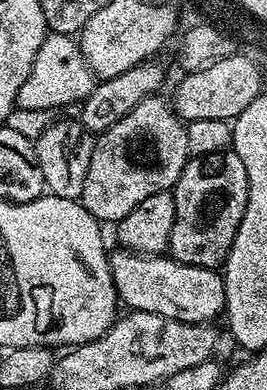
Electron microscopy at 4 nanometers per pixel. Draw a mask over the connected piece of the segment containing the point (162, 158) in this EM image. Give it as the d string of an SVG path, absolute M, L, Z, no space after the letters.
M154 94L149 99L141 99L138 105L134 105L134 109L130 109L126 113L126 117L122 117L122 121L118 121L118 125L110 125L110 129L106 129L93 142L90 169L86 169L86 182L82 184L82 193L78 201L94 218L100 220L101 224L115 225L120 222L122 217L126 217L126 213L130 213L130 209L134 209L134 205L142 205L142 201L146 201L146 197L154 197L154 193L158 193L159 191L172 191L175 188L178 177L182 173L182 169L189 161L190 156L188 154L188 146L186 145L185 120L176 114L171 102L167 98L160 98L159 94Z

